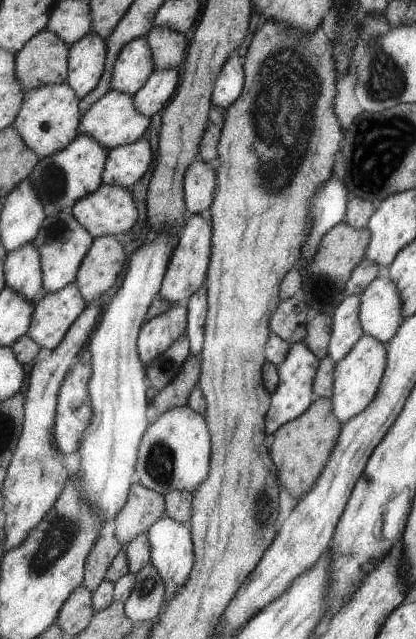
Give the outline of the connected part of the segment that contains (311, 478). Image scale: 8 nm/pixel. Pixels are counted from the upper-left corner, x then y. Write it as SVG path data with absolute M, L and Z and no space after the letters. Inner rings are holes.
M317 397L305 414L280 426L272 434L270 451L278 466L279 481L292 497L300 500L317 485L326 464L331 463L332 452L337 446L342 429L343 423L333 412L331 398Z

